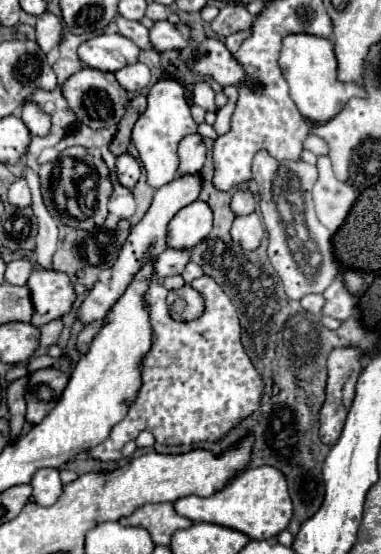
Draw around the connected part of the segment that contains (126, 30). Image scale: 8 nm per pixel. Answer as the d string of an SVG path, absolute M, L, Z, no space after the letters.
M116 16L116 24L118 24L118 32L126 38L130 38L138 48L142 50L150 50L150 38L148 38L148 28L144 28L140 22L132 22L126 20L122 16Z

